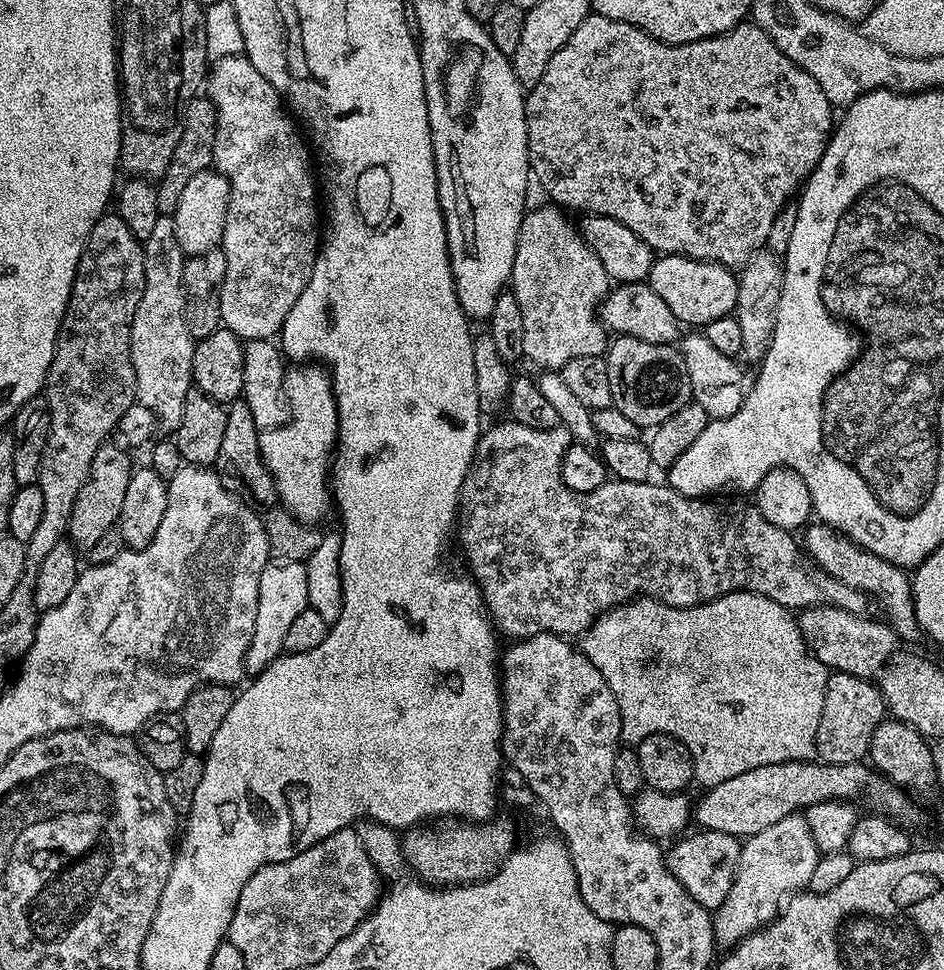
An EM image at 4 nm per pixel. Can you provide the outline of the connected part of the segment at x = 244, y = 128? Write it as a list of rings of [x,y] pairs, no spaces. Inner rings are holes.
[[[243,54],[221,56],[213,64],[216,65],[213,66],[212,73],[208,76],[208,89],[206,89],[208,99],[212,101],[213,106],[216,108],[216,133],[214,134],[212,163],[215,171],[228,179],[228,185],[230,186],[230,198],[226,210],[226,226],[218,245],[226,256],[226,278],[222,282],[222,290],[220,291],[220,323],[223,327],[230,329],[236,336],[239,336],[241,341],[244,342],[249,340],[272,340],[279,337],[280,328],[286,322],[286,314],[290,314],[290,306],[294,306],[294,302],[298,302],[298,294],[302,294],[302,290],[306,290],[306,282],[310,282],[310,274],[314,270],[316,254],[322,239],[322,216],[321,213],[320,216],[316,213],[318,180],[314,175],[314,160],[310,155],[310,148],[305,137],[298,131],[297,125],[294,123],[284,101],[276,93],[274,86],[270,86],[270,82],[266,82],[266,78],[262,78],[262,74],[258,74],[258,70],[254,70],[254,66],[247,56]]]

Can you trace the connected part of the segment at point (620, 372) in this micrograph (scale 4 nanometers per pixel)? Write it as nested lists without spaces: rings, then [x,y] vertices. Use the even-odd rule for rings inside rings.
[[[617,335],[609,343],[606,359],[610,370],[612,407],[622,410],[622,414],[626,414],[626,418],[630,418],[630,422],[634,422],[637,429],[655,428],[656,425],[666,422],[666,418],[670,418],[670,414],[674,414],[674,410],[682,410],[682,406],[686,406],[692,400],[690,374],[686,370],[686,362],[671,344],[642,342],[633,336]]]

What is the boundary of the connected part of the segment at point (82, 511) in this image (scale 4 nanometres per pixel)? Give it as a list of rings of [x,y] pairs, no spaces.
[[[112,443],[101,444],[98,454],[94,454],[94,462],[90,462],[88,477],[78,490],[78,498],[74,498],[74,510],[70,510],[66,536],[80,550],[94,546],[94,542],[98,542],[98,538],[102,538],[106,530],[117,527],[120,522],[122,501],[126,498],[126,486],[130,486],[134,463],[132,464],[131,458],[128,457],[127,447]]]

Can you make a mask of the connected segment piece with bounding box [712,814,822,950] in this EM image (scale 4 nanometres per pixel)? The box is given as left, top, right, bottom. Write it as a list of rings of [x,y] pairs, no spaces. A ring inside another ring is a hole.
[[[800,814],[782,818],[782,822],[774,822],[774,826],[766,826],[766,830],[747,837],[740,850],[730,894],[726,894],[726,902],[715,909],[712,917],[717,945],[731,950],[750,934],[771,924],[780,915],[785,901],[807,889],[810,874],[814,874],[821,855],[810,834],[810,826]]]

